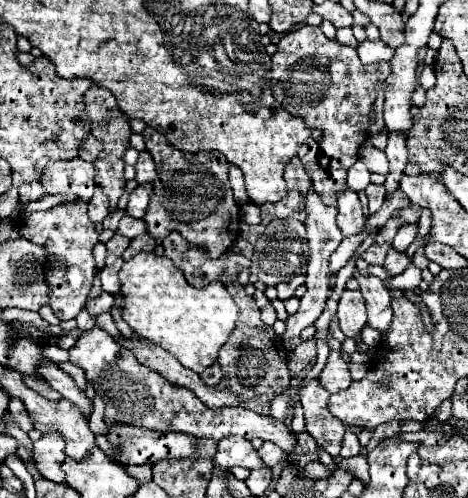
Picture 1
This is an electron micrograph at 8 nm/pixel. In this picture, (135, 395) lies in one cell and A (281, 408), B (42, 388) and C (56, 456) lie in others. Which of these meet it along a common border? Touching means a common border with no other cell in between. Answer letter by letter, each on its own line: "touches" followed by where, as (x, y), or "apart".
A: touches (277, 418)
B: apart
C: apart

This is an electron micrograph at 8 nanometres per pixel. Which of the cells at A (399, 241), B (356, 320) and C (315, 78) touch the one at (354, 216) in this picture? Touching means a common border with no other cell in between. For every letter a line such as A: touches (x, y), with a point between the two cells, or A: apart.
A: apart
B: apart
C: touches (338, 195)

